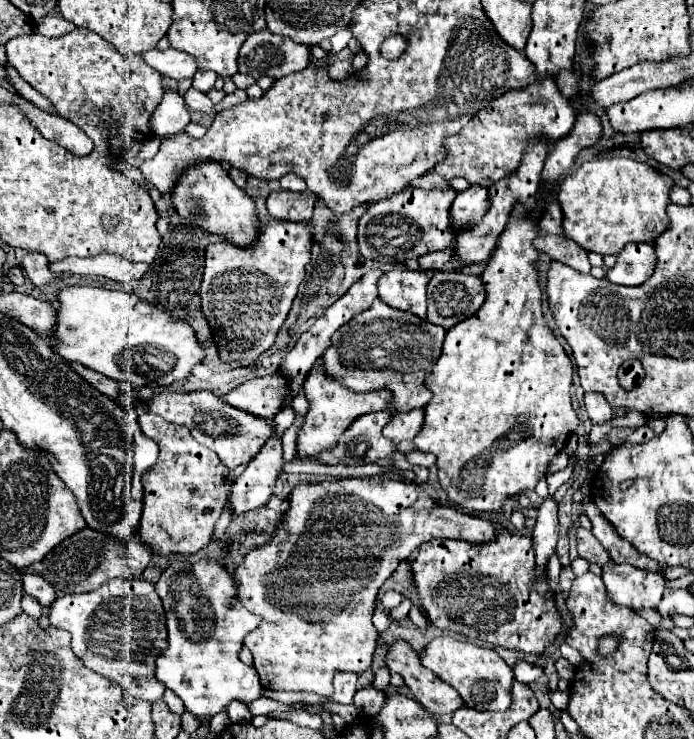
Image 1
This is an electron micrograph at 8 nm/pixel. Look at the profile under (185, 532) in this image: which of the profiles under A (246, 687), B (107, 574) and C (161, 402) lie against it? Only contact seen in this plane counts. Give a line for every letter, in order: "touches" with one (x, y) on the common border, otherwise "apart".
A: touches (178, 558)
B: touches (144, 544)
C: touches (191, 435)

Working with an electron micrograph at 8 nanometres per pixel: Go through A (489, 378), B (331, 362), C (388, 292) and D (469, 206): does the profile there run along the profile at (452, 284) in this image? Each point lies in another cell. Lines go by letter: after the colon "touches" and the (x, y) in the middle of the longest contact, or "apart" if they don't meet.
A: touches (477, 310)
B: touches (436, 324)
C: touches (426, 298)
D: apart

